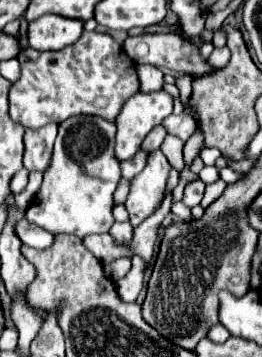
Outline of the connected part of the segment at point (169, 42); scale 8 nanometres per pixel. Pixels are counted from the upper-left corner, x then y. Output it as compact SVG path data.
M146 33L128 37L122 47L134 63L150 63L162 69L188 73L192 77L202 77L212 71L212 67L200 57L198 47L184 35Z

